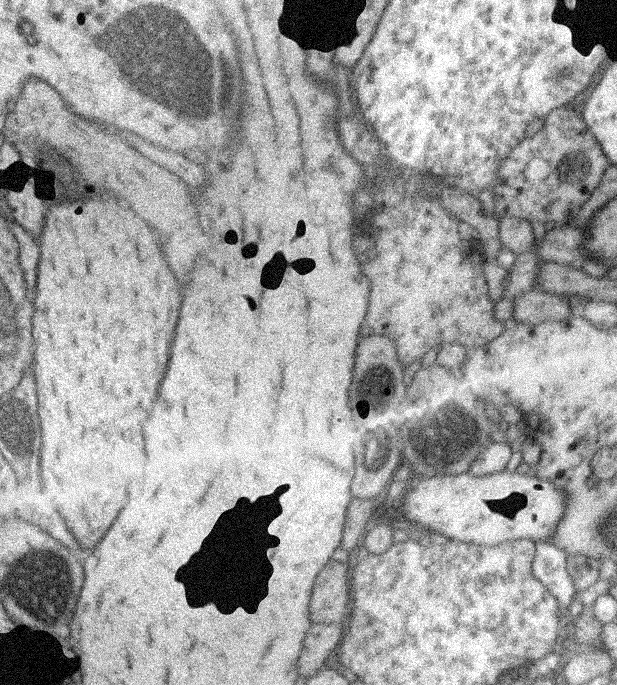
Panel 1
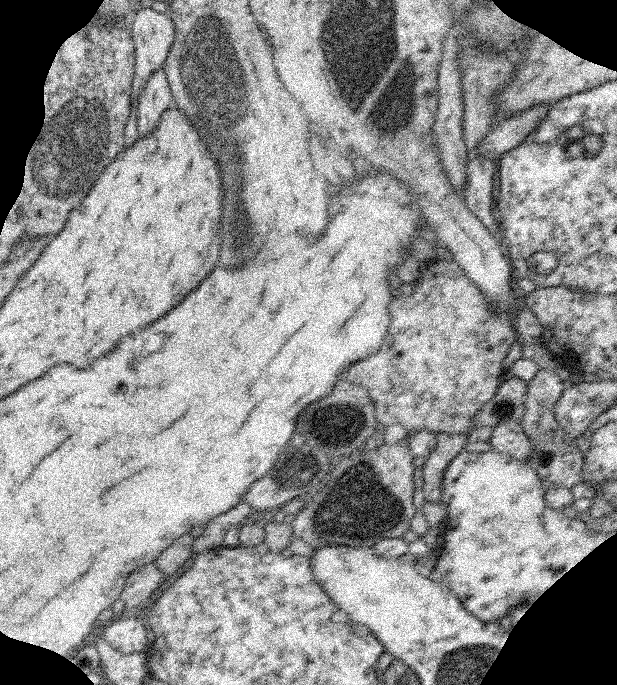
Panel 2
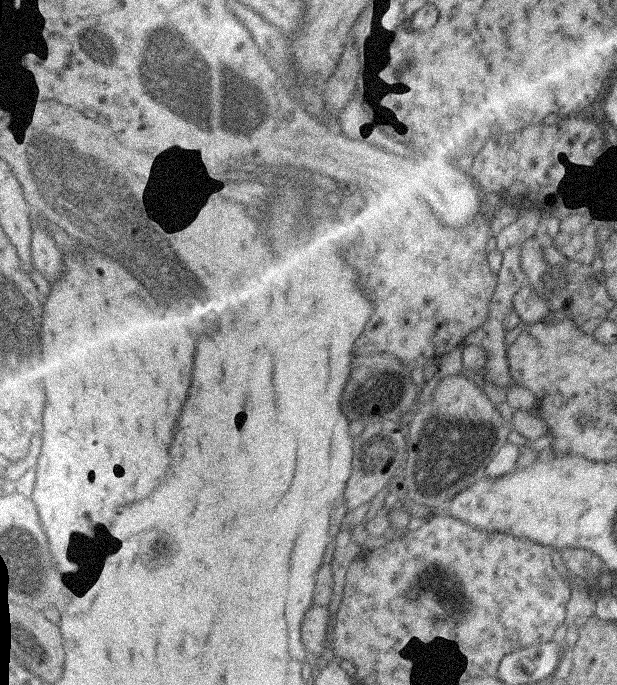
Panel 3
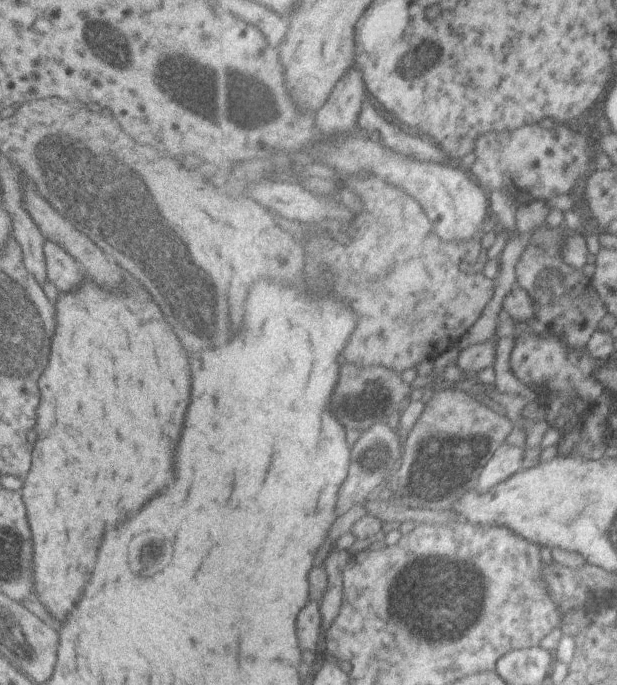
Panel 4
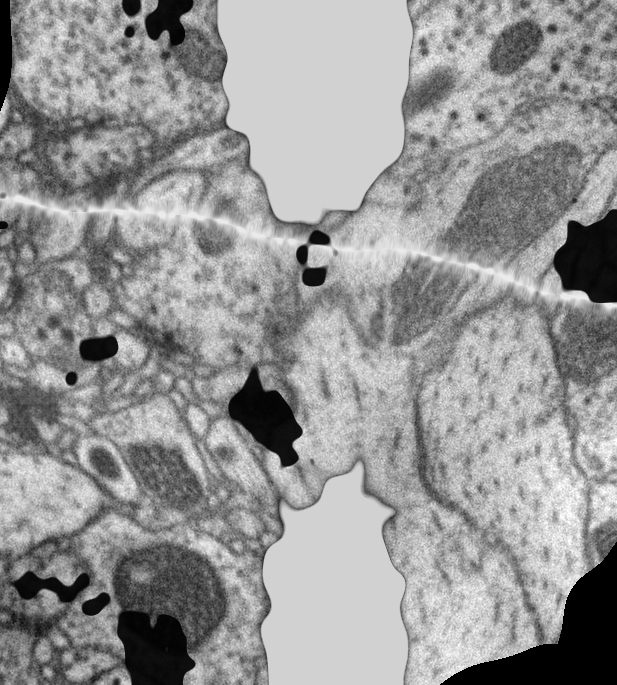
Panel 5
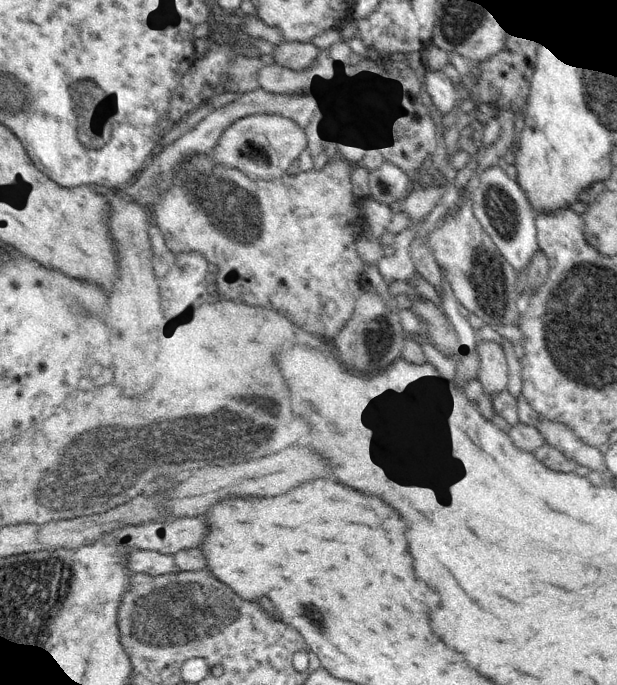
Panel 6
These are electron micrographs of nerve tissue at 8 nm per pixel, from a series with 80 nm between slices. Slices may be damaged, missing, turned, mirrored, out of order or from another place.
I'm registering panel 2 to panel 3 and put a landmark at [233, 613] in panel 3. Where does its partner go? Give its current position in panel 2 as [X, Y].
[86, 521]

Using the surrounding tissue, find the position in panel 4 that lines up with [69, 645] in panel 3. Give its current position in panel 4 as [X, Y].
[63, 648]

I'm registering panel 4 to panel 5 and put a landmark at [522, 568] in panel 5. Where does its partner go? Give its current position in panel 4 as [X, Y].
[86, 569]

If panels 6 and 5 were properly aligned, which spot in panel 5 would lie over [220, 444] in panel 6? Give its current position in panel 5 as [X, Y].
[428, 301]

